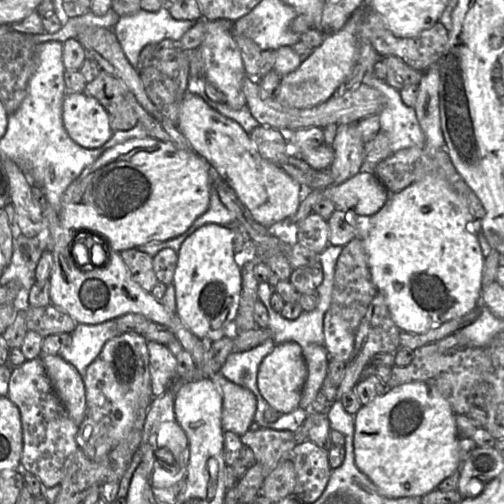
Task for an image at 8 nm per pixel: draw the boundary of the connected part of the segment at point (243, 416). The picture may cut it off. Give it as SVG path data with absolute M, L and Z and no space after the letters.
M220 373L208 377L221 391L221 423L225 431L243 435L254 423L257 408L255 395L249 389L227 380Z

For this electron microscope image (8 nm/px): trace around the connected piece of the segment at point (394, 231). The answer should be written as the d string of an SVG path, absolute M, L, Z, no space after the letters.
M428 175L400 192L391 193L379 212L371 216L371 228L363 242L368 255L371 277L377 290L384 296L390 316L401 331L421 334L455 318L459 318L477 308L482 294L482 278L485 257L478 236L470 227L473 216L465 199L443 178Z

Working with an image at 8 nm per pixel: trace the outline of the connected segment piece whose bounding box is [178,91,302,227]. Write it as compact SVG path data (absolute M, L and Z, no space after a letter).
M185 93L179 109L178 129L193 151L214 167L234 190L256 223L270 227L298 210L302 201L301 184L280 165L263 158L248 133L236 121L210 107L200 96Z

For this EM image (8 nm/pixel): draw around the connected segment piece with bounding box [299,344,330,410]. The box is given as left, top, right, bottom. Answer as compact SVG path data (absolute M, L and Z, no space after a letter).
M309 344L302 348L308 374L301 391L299 407L307 410L320 392L328 374L329 355L324 345Z

